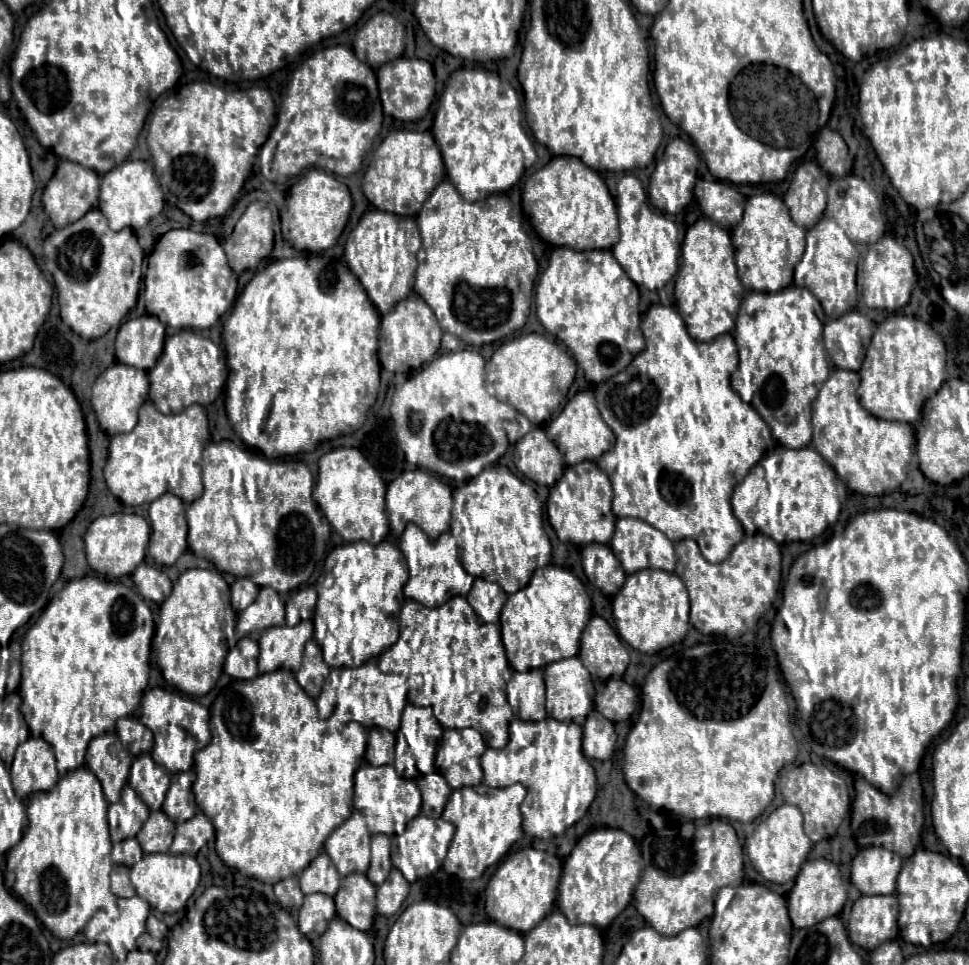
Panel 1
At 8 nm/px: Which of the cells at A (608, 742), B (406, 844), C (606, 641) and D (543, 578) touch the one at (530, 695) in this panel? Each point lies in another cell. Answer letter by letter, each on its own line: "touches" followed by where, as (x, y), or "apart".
A: apart
B: apart
C: apart
D: touches (528, 669)

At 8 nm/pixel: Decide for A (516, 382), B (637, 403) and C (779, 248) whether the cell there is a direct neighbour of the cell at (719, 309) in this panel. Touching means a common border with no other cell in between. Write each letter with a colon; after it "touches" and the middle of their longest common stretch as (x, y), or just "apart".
A: apart
B: touches (688, 331)
C: touches (736, 263)

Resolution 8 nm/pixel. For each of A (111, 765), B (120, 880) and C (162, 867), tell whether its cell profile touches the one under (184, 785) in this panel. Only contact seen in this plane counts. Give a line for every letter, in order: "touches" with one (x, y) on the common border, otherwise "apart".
A: apart
B: apart
C: apart

